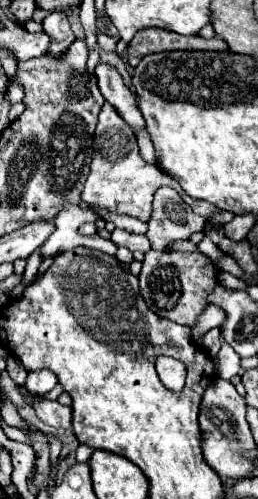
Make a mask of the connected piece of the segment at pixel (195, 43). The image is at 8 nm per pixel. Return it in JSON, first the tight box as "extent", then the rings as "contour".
{"extent":[126,27,228,67],"contour":[[[146,27],[146,29],[140,29],[136,33],[136,37],[130,41],[126,53],[128,53],[130,67],[136,67],[140,63],[140,59],[150,55],[150,53],[176,51],[176,49],[182,49],[182,51],[192,51],[192,49],[226,51],[228,45],[220,37],[212,37],[212,39],[202,39],[200,35],[188,35],[186,37],[186,35],[172,33],[168,29]]]}

